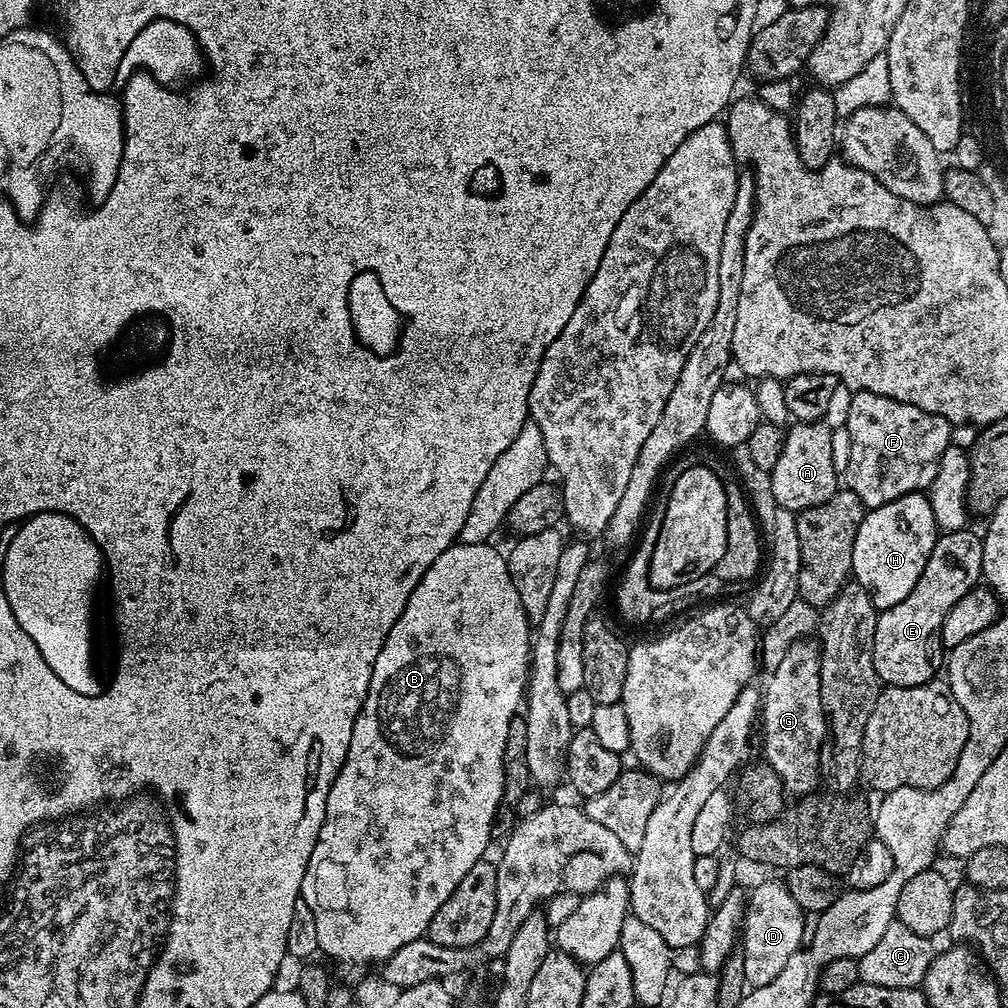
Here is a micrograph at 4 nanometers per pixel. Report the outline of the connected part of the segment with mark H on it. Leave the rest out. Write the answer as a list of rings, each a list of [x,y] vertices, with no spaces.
[[[911,492],[902,498],[894,498],[894,502],[886,502],[865,511],[862,526],[858,526],[858,538],[854,538],[852,576],[866,590],[874,607],[883,610],[898,606],[898,602],[902,602],[902,598],[914,590],[914,582],[918,582],[918,578],[922,578],[922,570],[926,570],[926,562],[934,550],[937,535],[934,510],[930,510],[930,502],[924,492]]]

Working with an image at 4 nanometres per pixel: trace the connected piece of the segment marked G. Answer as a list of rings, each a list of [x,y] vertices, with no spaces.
[[[803,638],[796,640],[785,652],[778,666],[770,672],[768,677],[768,685],[763,685],[762,688],[762,707],[758,712],[758,732],[764,735],[764,756],[762,756],[763,763],[770,765],[776,773],[780,776],[780,781],[784,784],[785,793],[791,794],[793,797],[804,798],[809,795],[808,791],[815,786],[816,783],[821,783],[822,780],[822,760],[820,764],[820,747],[825,747],[826,744],[826,725],[825,717],[822,708],[822,698],[819,697],[819,662],[820,662],[820,645],[815,639]]]

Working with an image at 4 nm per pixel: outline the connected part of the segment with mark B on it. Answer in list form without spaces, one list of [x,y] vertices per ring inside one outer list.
[[[496,558],[496,578],[486,576],[482,578],[484,582],[476,576],[440,576],[438,570],[440,566],[432,564],[430,570],[422,574],[418,586],[414,586],[414,594],[410,594],[410,602],[406,602],[406,610],[402,610],[398,622],[394,622],[374,662],[368,697],[364,699],[364,705],[360,707],[354,722],[354,730],[350,734],[350,750],[346,750],[346,762],[338,778],[334,778],[334,786],[330,786],[330,794],[326,798],[326,818],[302,878],[300,895],[306,906],[310,906],[314,926],[318,926],[320,952],[332,960],[341,960],[344,964],[383,965],[390,954],[394,954],[394,950],[402,950],[406,942],[414,942],[427,933],[430,918],[438,914],[438,906],[450,898],[454,886],[462,882],[466,870],[470,870],[474,862],[485,859],[487,852],[484,851],[492,840],[492,819],[496,816],[496,807],[500,808],[502,804],[503,750],[510,720],[521,711],[526,696],[534,632],[527,614],[522,610],[522,598],[518,598],[518,590],[514,590],[506,558]]]

